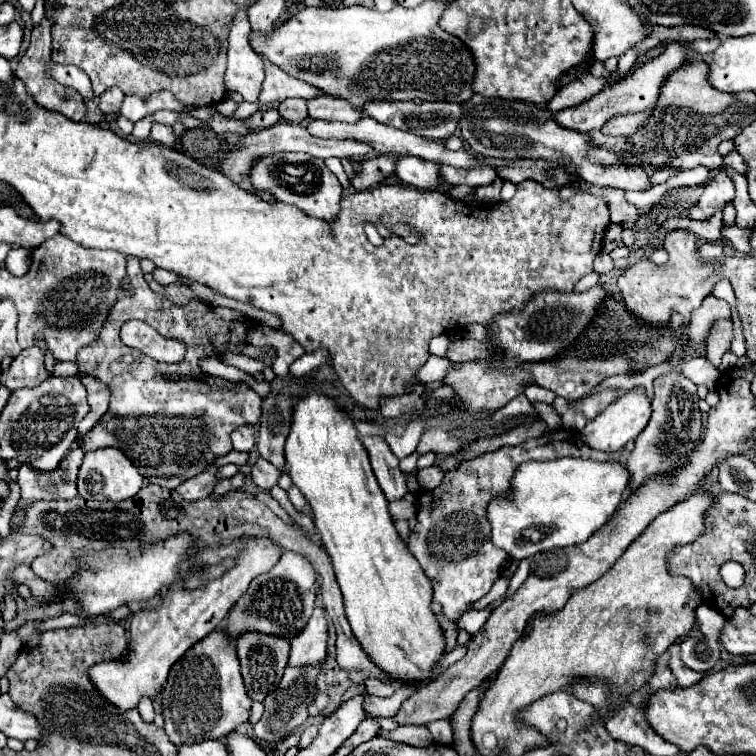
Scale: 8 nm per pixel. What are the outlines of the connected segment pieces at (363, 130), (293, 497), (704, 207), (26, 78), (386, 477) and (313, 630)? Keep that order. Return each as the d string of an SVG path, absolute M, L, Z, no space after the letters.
M364 116L360 118L358 122L354 124L346 124L346 122L324 122L324 120L310 120L306 130L312 134L312 136L318 136L318 138L334 138L334 140L358 140L358 142L368 142L376 152L380 154L404 154L404 156L420 156L424 160L432 160L432 162L438 162L438 164L450 164L450 166L456 166L456 168L468 168L468 166L480 166L480 162L476 158L472 158L466 150L446 150L442 146L442 142L432 142L432 140L426 140L426 138L420 138L420 136L414 136L414 134L408 134L408 132L402 132L402 130L396 130L392 126L384 126L380 122L374 122L372 118Z
M292 485L287 493L296 510L302 512L306 508L307 502L300 490L295 485Z
M722 170L710 184L704 186L704 192L694 208L688 210L688 218L708 220L716 210L722 210L726 204L734 200L734 184L728 178L726 170Z
M48 18L42 20L42 24L38 28L34 28L32 32L32 40L30 40L30 46L26 50L26 54L20 58L18 62L18 68L16 68L16 78L20 78L28 90L28 94L46 110L54 110L54 112L60 112L64 116L68 116L70 120L76 120L80 122L86 114L86 104L82 100L80 94L76 94L76 90L72 88L66 88L66 86L60 86L52 74L46 70L46 64L50 62L50 48L52 46L52 36L50 36L50 22Z
M362 442L368 456L372 470L376 474L376 480L386 494L386 498L400 500L408 492L406 488L406 476L398 468L398 458L392 454L390 446L386 442Z
M316 606L308 624L292 638L290 666L310 666L324 662L328 644L328 622L322 606Z

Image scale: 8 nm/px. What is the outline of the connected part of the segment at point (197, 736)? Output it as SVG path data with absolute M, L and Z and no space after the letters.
M224 628L212 630L172 666L160 702L166 720L164 730L176 746L220 740L238 724L248 722L252 700L242 682L236 644Z

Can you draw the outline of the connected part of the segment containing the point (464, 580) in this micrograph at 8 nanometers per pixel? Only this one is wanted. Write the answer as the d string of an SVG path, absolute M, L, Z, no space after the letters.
M558 428L552 432L546 432L544 436L536 438L536 440L526 440L524 444L518 446L502 446L496 452L478 456L470 462L462 462L458 468L448 470L444 474L444 480L438 488L434 490L424 490L420 488L420 492L416 496L420 496L418 502L418 514L416 514L416 528L408 538L408 548L410 552L416 556L416 560L420 562L420 566L424 568L424 574L432 578L432 588L434 588L434 602L438 602L444 610L444 616L452 622L456 622L462 614L472 610L472 604L478 602L480 598L484 598L492 584L500 578L500 570L502 566L508 564L510 556L508 552L496 548L492 544L492 536L490 536L490 522L486 518L486 508L488 502L492 498L508 498L512 492L512 476L516 472L516 468L528 460L556 460L556 458L564 458L564 456L580 456L580 458L588 458L588 460L602 460L602 462L612 462L612 460L620 460L620 454L606 454L606 452L596 452L590 446L586 446L580 438L572 438L572 436L580 436L578 432L566 430L566 428Z

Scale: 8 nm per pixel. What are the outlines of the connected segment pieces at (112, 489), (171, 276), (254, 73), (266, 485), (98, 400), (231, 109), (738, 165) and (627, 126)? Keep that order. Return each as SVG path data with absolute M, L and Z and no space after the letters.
M98 448L86 454L78 472L78 494L86 500L112 500L122 502L134 498L142 488L142 476L136 466L118 448Z
M156 268L154 270L154 280L160 282L160 284L172 284L172 282L178 282L180 276L170 272L170 270L162 270L162 268Z
M245 10L237 12L228 34L228 68L224 84L228 92L238 92L246 102L256 102L264 80L262 58L248 46L250 22Z
M258 458L256 460L256 464L252 466L252 480L260 486L260 488L264 488L264 490L270 490L272 486L276 486L278 484L278 478L280 478L280 468L276 468L276 466L272 466L270 462L266 462L264 458Z
M84 376L82 378L82 384L86 386L88 390L88 404L90 404L90 414L80 422L78 426L78 432L84 434L88 432L108 410L108 400L110 400L110 390L108 386L104 386L98 378L92 378L92 376Z
M228 94L228 96L226 96L226 98L216 106L216 110L218 110L222 116L226 116L226 118L234 118L236 108L238 108L238 104L232 100L230 94Z
M732 152L732 154L724 156L724 164L732 166L732 168L734 168L738 174L746 174L746 172L748 172L748 166L746 166L744 158L742 158L738 152Z
M650 110L636 112L636 114L620 114L620 116L614 116L610 122L606 122L602 126L602 134L630 136L630 134L638 132L638 128L648 120L648 114L650 114Z

